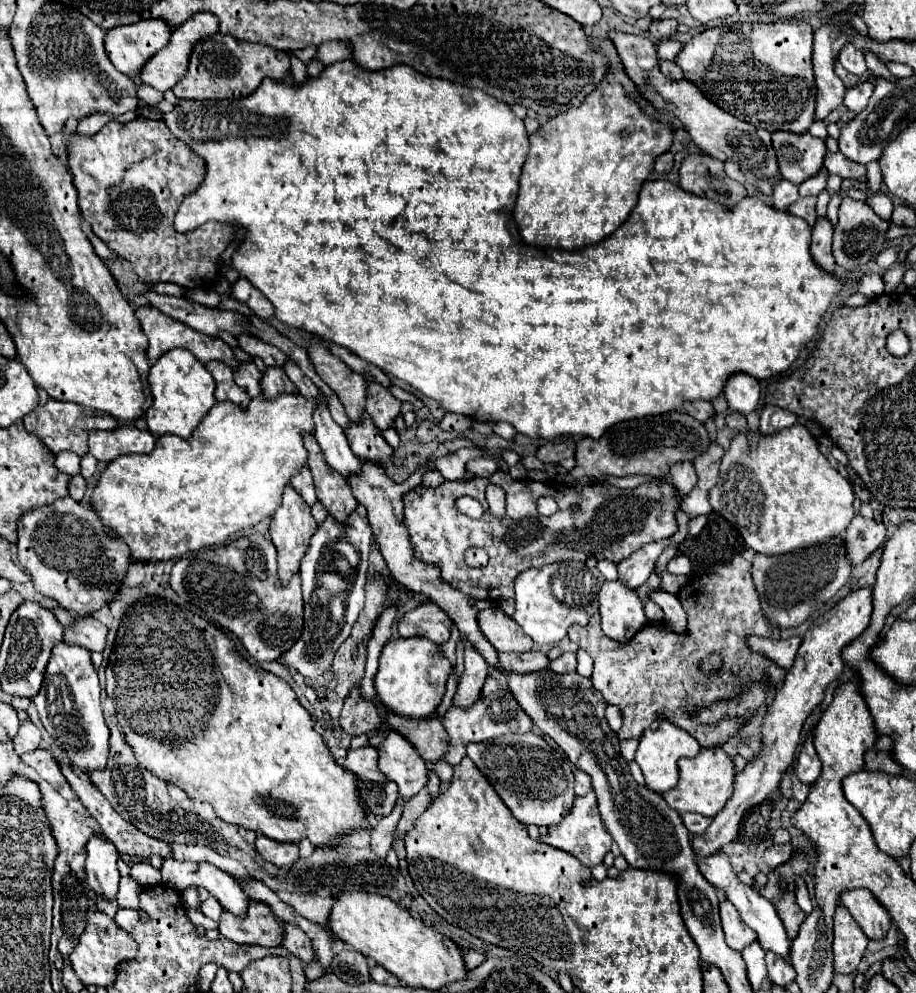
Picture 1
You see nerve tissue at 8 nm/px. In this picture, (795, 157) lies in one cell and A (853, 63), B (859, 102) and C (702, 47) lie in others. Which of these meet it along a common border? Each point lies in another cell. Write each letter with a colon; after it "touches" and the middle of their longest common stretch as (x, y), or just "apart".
A: apart
B: apart
C: touches (789, 132)

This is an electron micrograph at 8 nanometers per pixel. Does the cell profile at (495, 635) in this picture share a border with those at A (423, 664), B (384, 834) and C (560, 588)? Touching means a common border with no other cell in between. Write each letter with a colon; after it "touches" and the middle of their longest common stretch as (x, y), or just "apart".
A: apart
B: apart
C: touches (522, 629)

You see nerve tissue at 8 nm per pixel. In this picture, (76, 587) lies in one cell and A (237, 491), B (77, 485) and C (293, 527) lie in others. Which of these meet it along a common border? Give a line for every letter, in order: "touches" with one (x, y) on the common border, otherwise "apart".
A: touches (109, 534)
B: touches (73, 498)
C: apart

